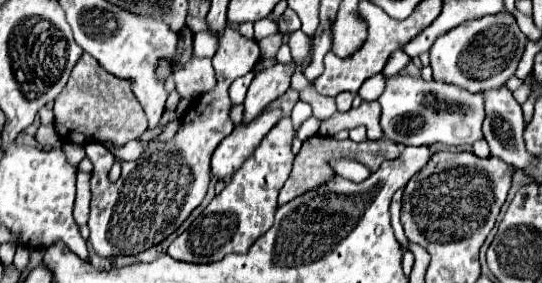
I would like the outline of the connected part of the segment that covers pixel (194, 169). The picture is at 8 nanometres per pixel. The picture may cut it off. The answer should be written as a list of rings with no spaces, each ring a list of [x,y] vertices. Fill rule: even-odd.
[[[228,26],[222,36],[218,38],[218,50],[212,58],[214,70],[216,70],[216,78],[218,84],[212,92],[202,94],[200,98],[192,100],[188,112],[182,118],[182,128],[178,130],[178,134],[164,144],[152,144],[142,156],[140,160],[134,162],[122,162],[122,176],[116,184],[110,184],[108,170],[114,164],[114,154],[98,144],[98,142],[90,142],[86,146],[86,156],[92,160],[94,170],[92,170],[92,204],[90,204],[90,220],[88,220],[88,228],[90,228],[90,242],[96,250],[98,256],[104,258],[114,258],[114,256],[122,256],[122,254],[140,254],[156,244],[160,244],[162,240],[166,240],[172,232],[176,232],[180,228],[180,224],[192,214],[192,210],[204,200],[208,184],[210,184],[210,156],[214,152],[214,148],[234,130],[234,122],[230,120],[228,112],[232,108],[232,102],[228,98],[228,86],[238,78],[248,74],[254,64],[260,60],[260,50],[258,50],[258,42],[244,38],[236,28]]]

